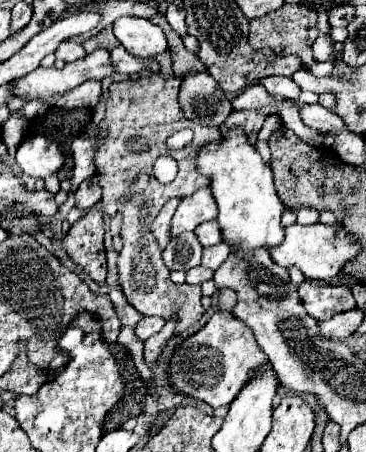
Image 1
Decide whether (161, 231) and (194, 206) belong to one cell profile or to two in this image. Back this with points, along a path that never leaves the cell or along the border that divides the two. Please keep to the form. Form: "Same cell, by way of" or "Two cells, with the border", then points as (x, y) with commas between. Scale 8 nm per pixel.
Two cells, with the border (171, 238), (171, 219), (172, 216), (174, 216), (176, 208), (178, 208), (178, 206), (180, 205), (181, 199)

